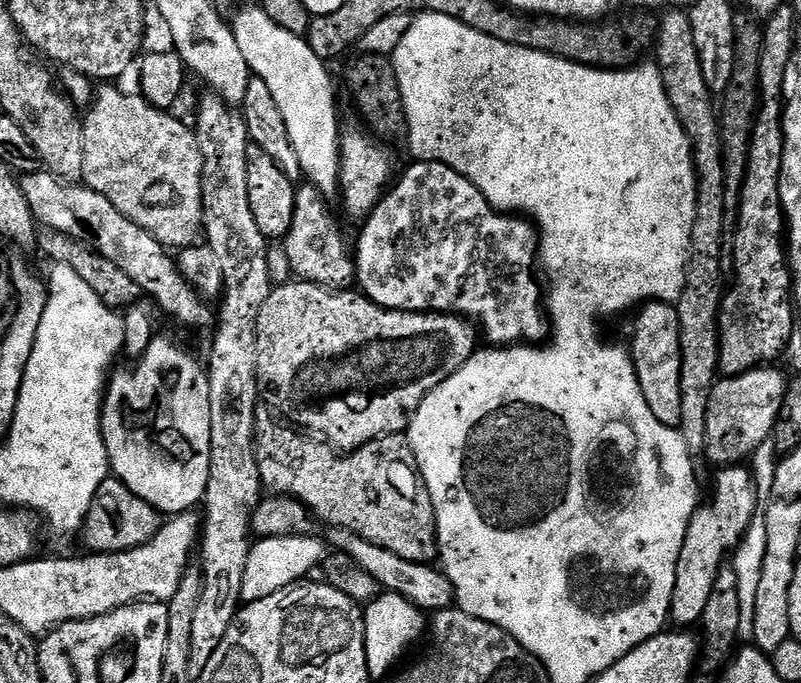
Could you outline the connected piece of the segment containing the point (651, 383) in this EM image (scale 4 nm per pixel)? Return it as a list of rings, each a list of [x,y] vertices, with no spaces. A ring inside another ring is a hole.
[[[649,302],[635,313],[630,351],[648,405],[660,422],[679,429],[684,422],[682,402],[682,330],[680,313],[671,303]],[[637,315],[637,316],[636,316]],[[672,356],[676,356],[672,360]]]

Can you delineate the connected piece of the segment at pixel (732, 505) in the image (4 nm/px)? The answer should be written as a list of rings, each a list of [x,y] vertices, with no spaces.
[[[728,466],[717,472],[720,473],[716,476],[712,501],[708,505],[705,503],[697,507],[688,527],[682,554],[678,558],[678,574],[674,582],[670,617],[671,623],[676,626],[696,623],[699,625],[705,619],[703,616],[707,614],[708,608],[710,609],[712,595],[716,593],[716,579],[720,577],[720,569],[725,567],[730,553],[740,547],[752,520],[758,516],[758,493],[753,473],[744,466]]]

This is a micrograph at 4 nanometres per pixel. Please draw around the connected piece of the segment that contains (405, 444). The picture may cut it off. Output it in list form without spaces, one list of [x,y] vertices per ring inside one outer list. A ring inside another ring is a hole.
[[[276,424],[265,432],[263,429],[258,436],[260,483],[269,493],[300,500],[317,521],[325,520],[333,524],[333,529],[353,532],[379,548],[390,550],[390,554],[398,554],[398,558],[432,564],[439,557],[436,506],[424,484],[407,435],[381,436],[345,454],[323,439],[305,434],[299,427],[284,424]]]

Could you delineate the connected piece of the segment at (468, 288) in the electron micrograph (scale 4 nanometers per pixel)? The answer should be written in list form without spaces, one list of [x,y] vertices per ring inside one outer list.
[[[422,160],[411,166],[413,168],[405,170],[404,177],[400,181],[397,179],[391,185],[390,191],[376,205],[371,216],[367,217],[365,224],[368,225],[365,226],[364,234],[360,238],[360,249],[357,247],[354,252],[359,291],[378,306],[389,308],[395,312],[446,312],[449,316],[465,318],[480,316],[481,325],[479,324],[479,327],[482,332],[482,327],[484,327],[484,332],[488,335],[490,342],[489,345],[492,346],[516,346],[521,342],[528,346],[539,345],[549,335],[550,320],[546,315],[545,305],[542,303],[542,284],[540,288],[539,282],[536,281],[536,268],[538,272],[538,257],[540,255],[540,233],[535,223],[516,214],[501,214],[495,210],[484,212],[486,201],[482,190],[478,190],[478,186],[474,186],[474,182],[470,182],[467,176],[458,174],[458,170],[454,170],[442,162]]]

